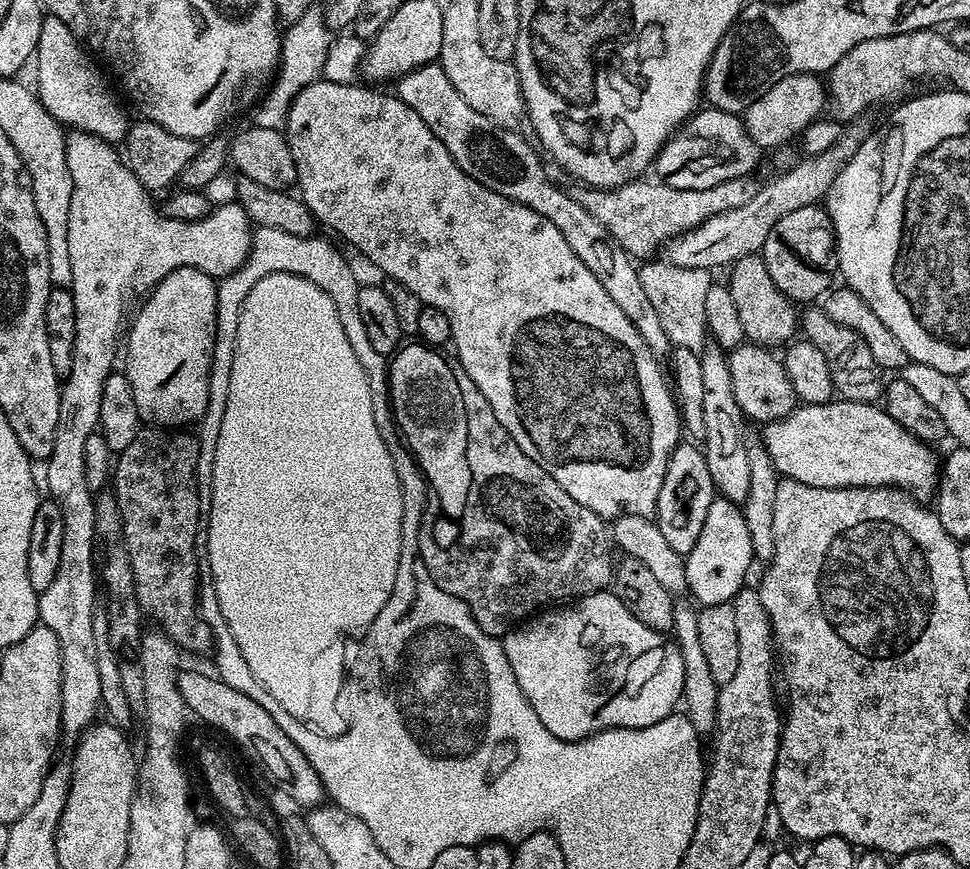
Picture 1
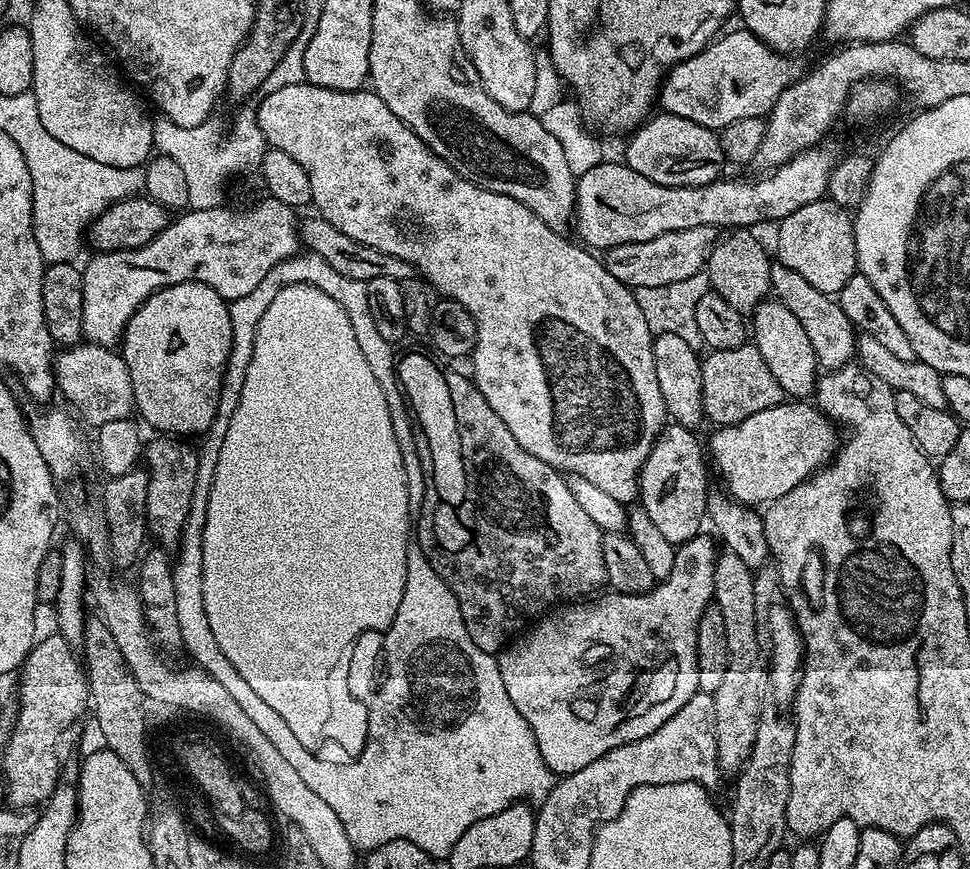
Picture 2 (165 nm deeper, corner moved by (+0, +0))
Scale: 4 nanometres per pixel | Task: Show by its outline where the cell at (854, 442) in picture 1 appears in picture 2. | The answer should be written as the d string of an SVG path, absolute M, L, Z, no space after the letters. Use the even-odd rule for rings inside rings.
M781 402L781 404L774 406L770 410L762 410L758 414L750 414L750 418L746 418L737 424L717 427L715 429L716 433L712 436L712 441L710 441L709 444L707 441L706 448L710 453L711 461L713 458L718 464L718 468L722 472L723 478L726 480L727 485L725 485L725 487L728 489L729 495L749 506L764 506L773 500L782 498L782 494L790 494L790 490L794 490L794 486L798 486L802 481L807 480L809 476L812 476L815 472L819 472L825 464L833 459L833 456L838 450L838 439L836 440L836 430L834 427L836 426L833 424L833 421L811 403Z

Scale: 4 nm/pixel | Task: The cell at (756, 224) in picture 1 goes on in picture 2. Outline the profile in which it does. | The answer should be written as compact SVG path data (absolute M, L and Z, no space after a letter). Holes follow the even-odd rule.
M704 225L681 232L667 232L658 238L650 238L650 242L614 246L603 253L604 268L610 270L618 282L627 284L633 290L682 282L707 265L708 256L718 240L716 234L715 227Z

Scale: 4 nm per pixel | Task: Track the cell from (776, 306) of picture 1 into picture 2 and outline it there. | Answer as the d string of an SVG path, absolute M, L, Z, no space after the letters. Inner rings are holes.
M736 230L719 241L713 247L708 256L706 265L706 275L711 291L718 293L734 310L741 314L751 314L763 300L769 299L772 292L772 265L770 252L764 249L764 244L760 240L755 240L748 230ZM724 240L724 241L723 241ZM769 256L769 260L768 260Z

